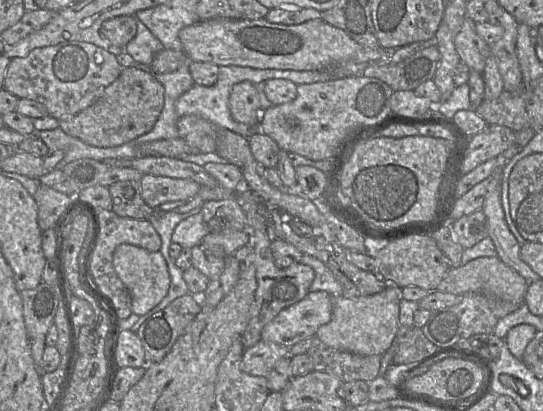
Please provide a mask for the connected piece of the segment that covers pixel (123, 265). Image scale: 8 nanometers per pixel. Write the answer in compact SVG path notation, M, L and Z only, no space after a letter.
M120 244L113 253L113 267L131 296L133 313L138 316L145 315L157 306L169 291L170 274L160 251L152 252L131 244Z

